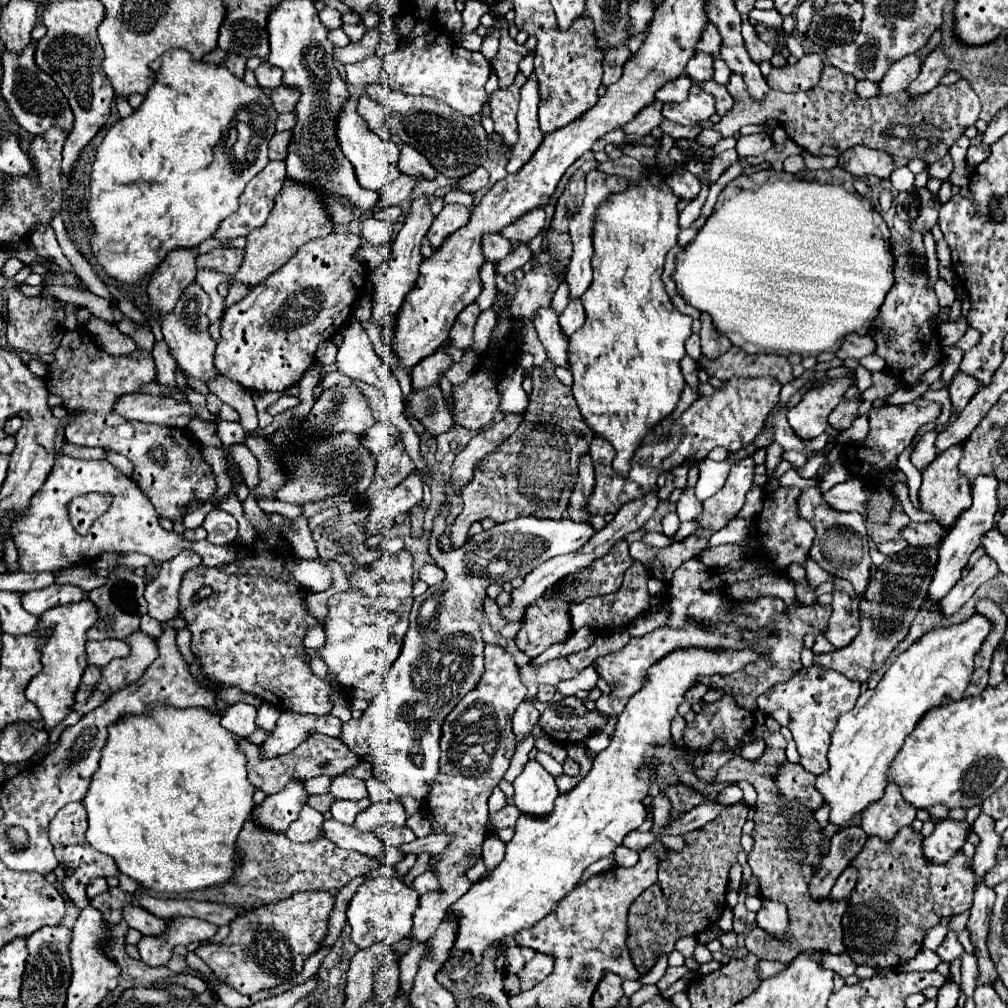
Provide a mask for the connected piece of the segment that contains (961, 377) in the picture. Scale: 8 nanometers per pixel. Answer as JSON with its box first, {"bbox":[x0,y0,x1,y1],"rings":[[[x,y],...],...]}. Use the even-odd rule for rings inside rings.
{"bbox":[948,369,980,411],"rings":[[[958,369],[958,371],[954,373],[954,377],[952,377],[952,381],[950,381],[950,387],[948,387],[952,405],[954,405],[958,411],[962,411],[962,409],[968,405],[970,397],[978,391],[978,387],[980,387],[978,379],[974,379],[972,375],[966,375],[966,373],[962,373],[962,371]]]}

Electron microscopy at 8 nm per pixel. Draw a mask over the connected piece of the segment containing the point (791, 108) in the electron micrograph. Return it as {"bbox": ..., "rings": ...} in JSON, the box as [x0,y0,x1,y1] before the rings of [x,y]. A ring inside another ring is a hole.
{"bbox":[697,65,982,169],"rings":[[[826,65],[820,83],[814,89],[800,93],[770,91],[766,99],[758,103],[748,95],[742,75],[732,73],[726,89],[736,101],[734,107],[720,119],[720,123],[713,125],[706,120],[697,125],[703,129],[716,129],[722,137],[732,137],[744,125],[758,125],[766,123],[766,119],[776,119],[790,139],[812,155],[842,155],[854,145],[866,145],[878,151],[888,151],[894,159],[894,169],[898,169],[916,157],[928,165],[942,159],[952,143],[964,135],[966,127],[978,121],[982,107],[966,79],[960,79],[954,85],[938,85],[924,95],[914,95],[912,99],[910,93],[904,93],[904,101],[902,93],[860,99],[856,95],[856,83],[854,75],[846,75],[844,71],[838,71],[838,67]]]}

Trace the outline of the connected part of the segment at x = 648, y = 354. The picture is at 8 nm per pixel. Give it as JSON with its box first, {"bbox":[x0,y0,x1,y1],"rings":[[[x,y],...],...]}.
{"bbox":[568,181,692,475],"rings":[[[636,181],[630,183],[626,191],[614,195],[608,203],[598,207],[592,233],[596,251],[592,257],[594,281],[582,295],[586,323],[570,335],[568,365],[574,375],[572,393],[586,425],[616,449],[612,467],[620,475],[630,471],[630,459],[634,457],[640,441],[676,409],[676,403],[686,387],[680,359],[686,355],[684,343],[692,335],[692,319],[674,309],[662,283],[666,255],[676,247],[680,233],[676,211],[678,201],[680,199],[668,185],[654,187],[648,181]]]}

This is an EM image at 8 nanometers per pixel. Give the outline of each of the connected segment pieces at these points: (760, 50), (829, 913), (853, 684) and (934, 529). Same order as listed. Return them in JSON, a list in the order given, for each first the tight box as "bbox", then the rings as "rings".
[{"bbox":[741,21,773,65],"rings":[[[749,21],[742,23],[741,33],[745,47],[754,63],[759,65],[762,61],[772,58],[773,49],[759,38],[754,26]]]},{"bbox":[716,729,848,963],"rings":[[[754,729],[756,739],[766,741],[766,751],[760,759],[744,759],[742,755],[734,755],[720,771],[716,781],[748,781],[754,785],[758,799],[756,799],[756,831],[754,837],[754,849],[748,855],[748,865],[752,867],[752,873],[760,881],[760,893],[768,899],[778,899],[788,905],[788,931],[786,939],[774,939],[774,935],[766,935],[766,931],[752,929],[746,937],[746,949],[760,959],[772,959],[780,963],[790,963],[800,951],[806,949],[826,949],[830,953],[846,953],[844,945],[844,931],[842,931],[842,915],[846,913],[848,899],[842,899],[842,903],[834,903],[830,897],[814,899],[810,895],[810,881],[816,875],[816,869],[822,861],[824,853],[824,831],[814,819],[814,811],[806,809],[802,803],[782,803],[782,795],[778,795],[778,787],[774,783],[774,775],[778,773],[778,767],[786,761],[786,741],[784,737],[776,733],[766,733],[760,729]]]},{"bbox":[758,665,860,775],"rings":[[[810,665],[796,671],[790,681],[778,683],[770,691],[760,695],[758,709],[762,709],[764,715],[772,717],[774,721],[792,731],[798,753],[802,757],[800,765],[814,775],[822,775],[826,773],[828,767],[826,751],[830,745],[830,733],[834,731],[840,713],[846,713],[854,707],[858,695],[860,695],[858,681],[850,681],[844,675],[838,675],[838,671],[826,671],[824,667]]]},{"bbox":[902,521,944,547],"rings":[[[932,521],[932,523],[910,523],[904,527],[902,535],[912,547],[926,547],[926,545],[940,543],[944,537],[944,529],[936,521]]]}]

